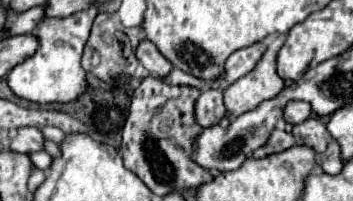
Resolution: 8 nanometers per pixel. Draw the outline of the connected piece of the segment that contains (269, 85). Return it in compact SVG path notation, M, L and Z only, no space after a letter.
M272 43L252 73L236 79L228 89L224 89L224 107L228 115L238 117L254 109L260 101L276 97L284 89L284 81L276 73L278 51L280 47Z

